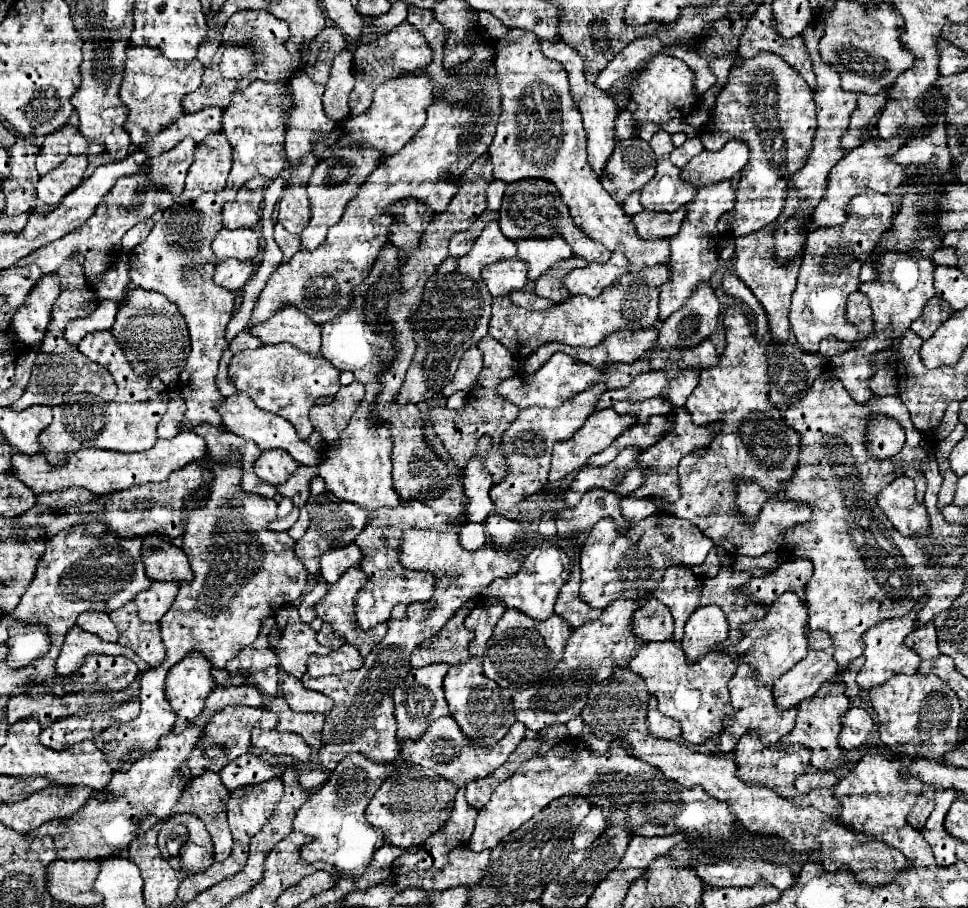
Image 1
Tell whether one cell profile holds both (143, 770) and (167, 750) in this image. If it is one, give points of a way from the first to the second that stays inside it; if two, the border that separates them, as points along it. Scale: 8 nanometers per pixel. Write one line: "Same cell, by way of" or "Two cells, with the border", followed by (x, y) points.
Same cell, by way of (156, 762)

